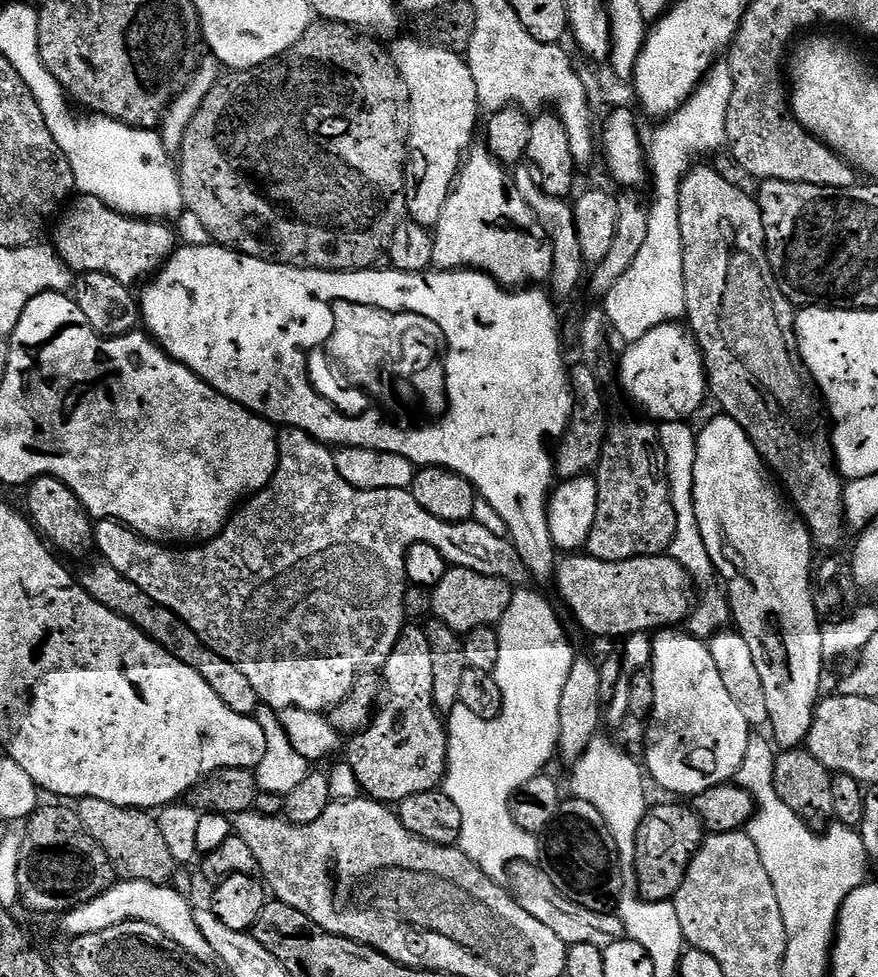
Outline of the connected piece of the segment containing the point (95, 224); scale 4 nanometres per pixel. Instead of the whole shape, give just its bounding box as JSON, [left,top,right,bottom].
[55,194,178,286]

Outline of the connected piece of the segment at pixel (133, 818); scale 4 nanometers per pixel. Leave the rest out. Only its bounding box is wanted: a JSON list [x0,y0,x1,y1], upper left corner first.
[78,798,178,885]

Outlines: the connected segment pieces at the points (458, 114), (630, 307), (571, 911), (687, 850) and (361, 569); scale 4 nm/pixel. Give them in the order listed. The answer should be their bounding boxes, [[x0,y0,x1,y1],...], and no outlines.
[[390,36,482,229],[602,198,686,342],[506,860,625,949],[636,802,704,902],[94,428,529,714]]

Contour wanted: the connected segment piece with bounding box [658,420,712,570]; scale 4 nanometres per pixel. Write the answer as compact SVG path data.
M669 420L659 425L662 450L668 459L668 485L676 515L676 529L672 539L670 555L683 568L712 568L710 554L706 554L706 542L702 542L702 530L698 530L698 514L694 514L694 458L696 457L697 433L692 432L691 423Z

